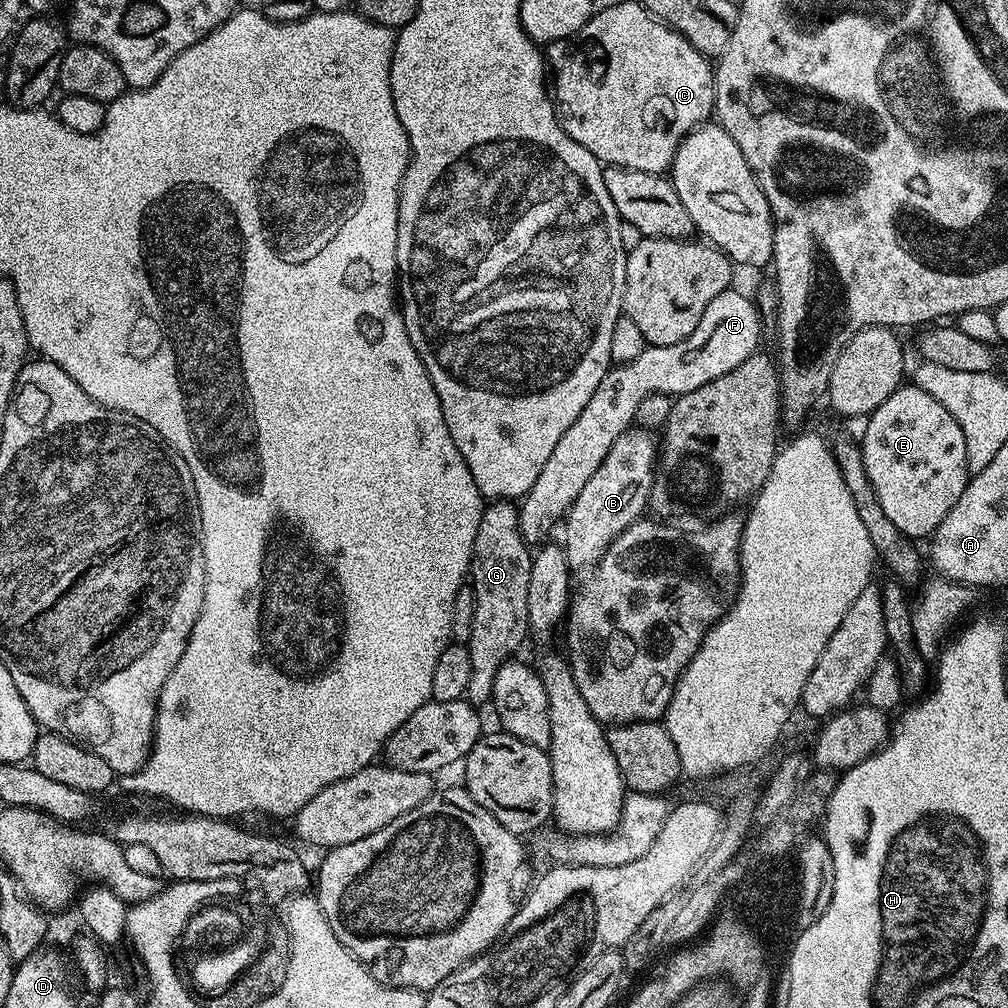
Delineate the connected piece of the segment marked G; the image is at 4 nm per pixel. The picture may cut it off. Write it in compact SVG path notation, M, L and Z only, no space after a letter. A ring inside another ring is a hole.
M497 500L489 503L482 514L482 522L478 526L478 534L474 538L472 551L472 566L470 569L470 585L476 595L474 606L473 629L467 643L470 654L470 683L466 686L464 695L469 704L487 705L492 699L494 678L498 670L517 655L516 652L529 639L528 615L526 614L526 594L530 583L530 566L532 552L530 546L522 538L520 529L520 510L515 503Z

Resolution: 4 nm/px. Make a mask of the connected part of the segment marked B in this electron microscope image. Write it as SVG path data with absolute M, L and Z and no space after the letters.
M631 426L626 429L614 442L614 446L610 447L605 461L586 482L582 494L578 494L562 524L562 547L569 568L591 569L602 558L610 542L614 542L614 538L618 538L622 530L626 530L645 515L658 459L658 440L652 436L655 435L647 428Z

